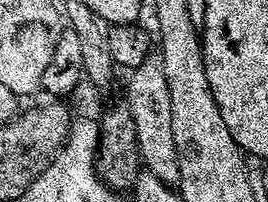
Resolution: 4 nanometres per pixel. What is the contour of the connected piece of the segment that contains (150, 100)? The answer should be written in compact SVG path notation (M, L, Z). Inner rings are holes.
M149 52L148 58L127 74L128 97L126 104L134 115L136 146L140 148L143 168L162 179L162 183L179 186L178 155L174 151L174 130L170 127L170 91L166 87L166 75L162 71L159 52Z

